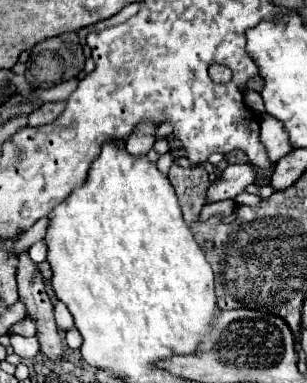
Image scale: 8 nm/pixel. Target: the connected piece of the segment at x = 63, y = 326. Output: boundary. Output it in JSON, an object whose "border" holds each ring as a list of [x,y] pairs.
{"border":[[[58,302],[58,304],[54,306],[54,316],[56,316],[56,326],[58,326],[60,330],[70,330],[70,328],[74,326],[72,314],[68,312],[68,308],[66,308],[62,302]]]}

